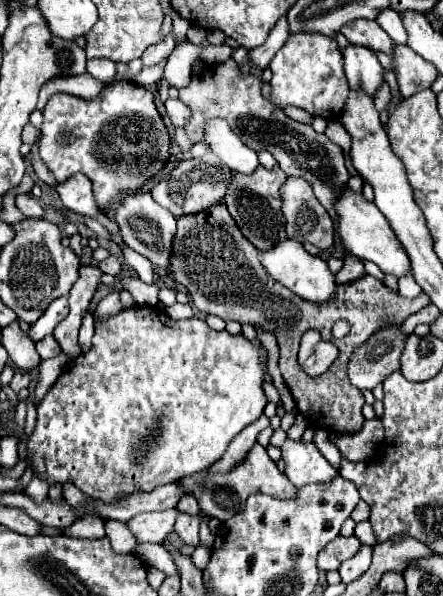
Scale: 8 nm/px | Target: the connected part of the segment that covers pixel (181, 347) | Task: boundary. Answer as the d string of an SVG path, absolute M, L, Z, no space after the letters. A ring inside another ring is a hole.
M152 306L124 308L118 314L110 316L108 320L96 322L96 332L94 332L90 350L86 354L80 354L76 360L70 360L64 366L62 374L52 384L46 398L38 404L38 408L36 408L38 418L36 418L36 426L26 444L26 448L28 448L26 458L30 460L32 472L38 474L48 484L52 484L52 480L58 484L72 482L86 496L104 500L104 504L112 504L130 494L152 492L158 486L174 484L174 482L180 482L184 476L192 476L202 470L208 470L216 460L220 460L222 454L226 452L228 444L232 442L232 438L238 432L242 432L248 424L252 424L254 420L258 420L262 416L264 406L268 402L264 396L264 390L262 390L262 382L264 382L264 370L260 364L260 350L256 346L252 346L252 342L248 342L244 336L232 336L226 330L216 332L198 318L172 320L164 310L152 308Z

